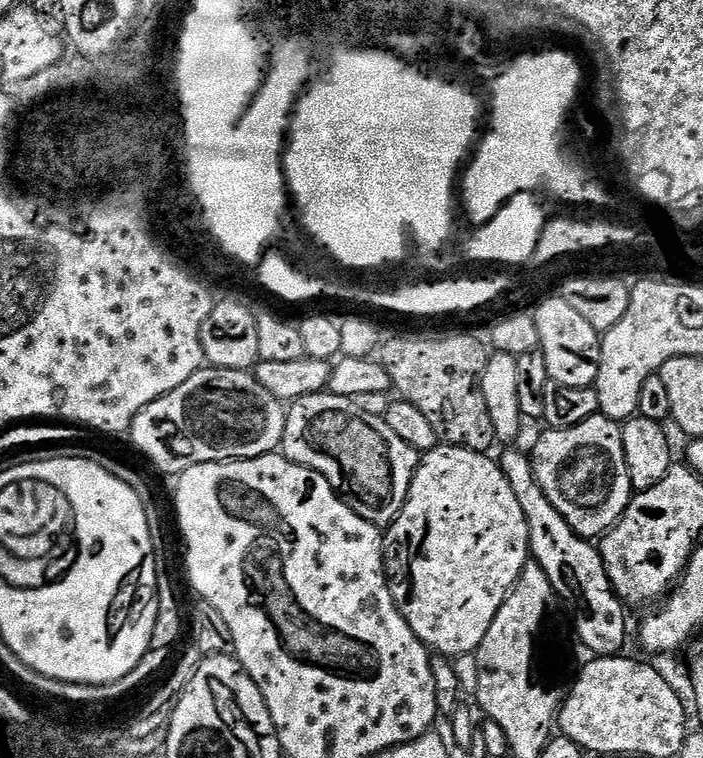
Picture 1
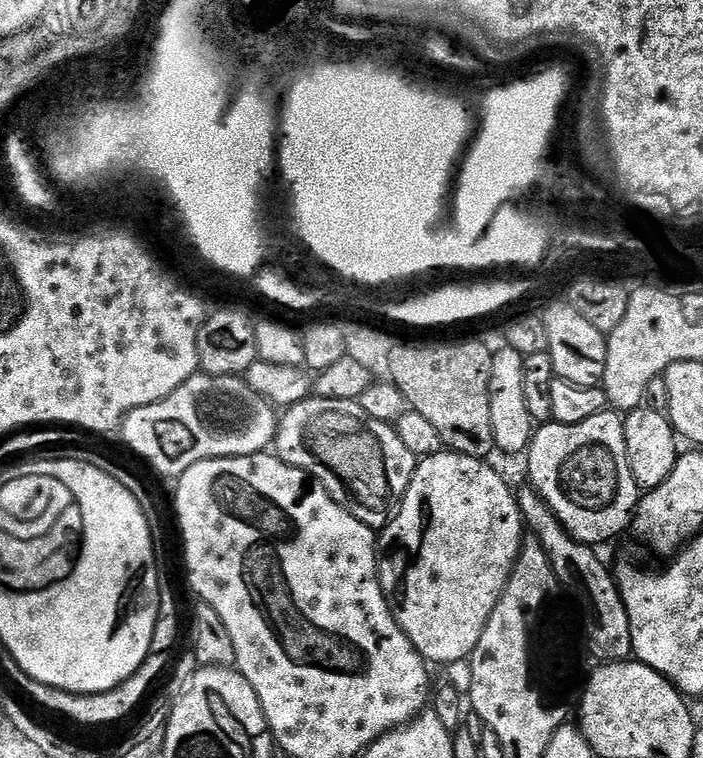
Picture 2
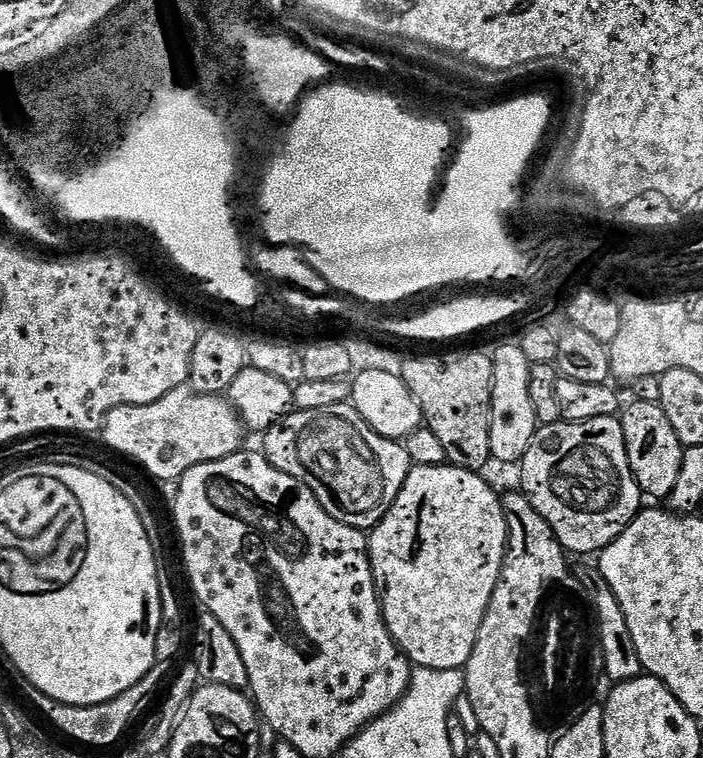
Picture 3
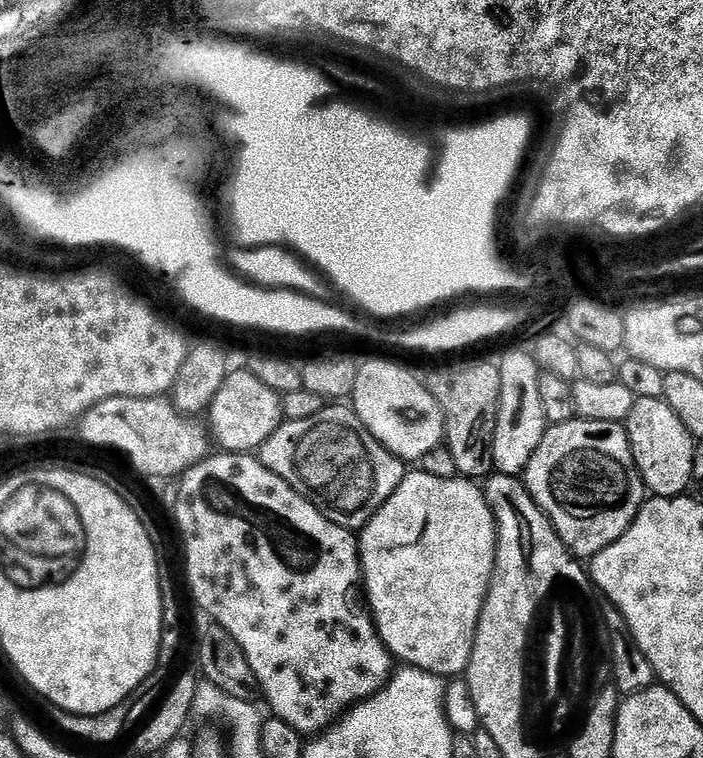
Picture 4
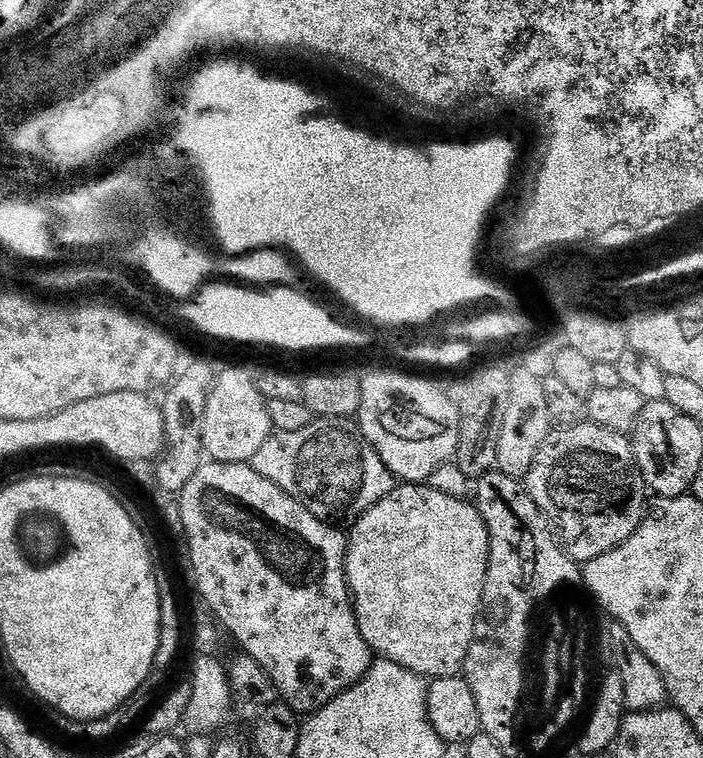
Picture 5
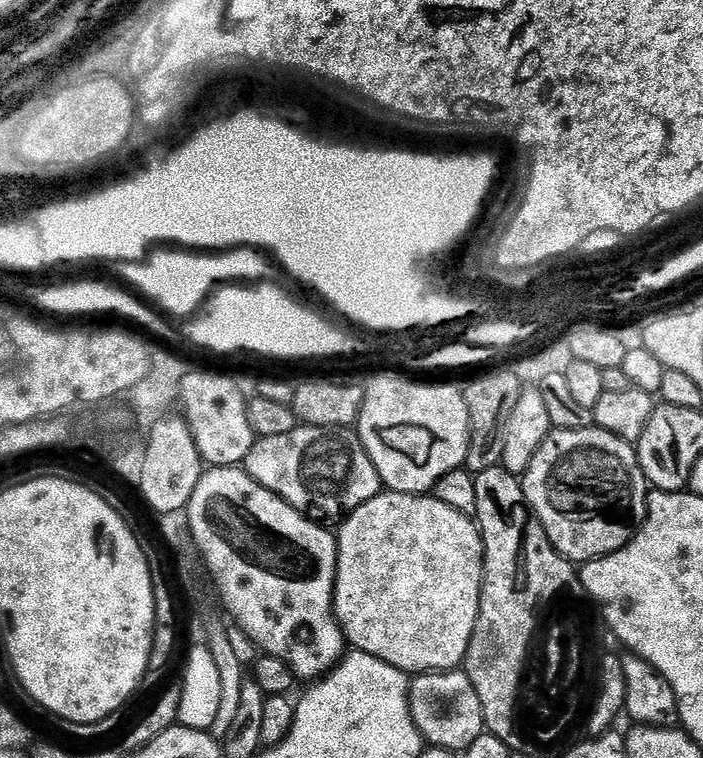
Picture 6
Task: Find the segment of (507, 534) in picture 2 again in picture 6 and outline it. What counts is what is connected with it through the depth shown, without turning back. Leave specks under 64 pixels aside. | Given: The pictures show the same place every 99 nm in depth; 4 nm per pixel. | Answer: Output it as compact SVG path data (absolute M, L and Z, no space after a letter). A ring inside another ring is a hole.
M384 490L380 495L370 498L370 502L347 513L346 519L340 526L336 546L336 589L332 595L332 610L336 614L336 621L340 624L340 631L344 633L345 641L355 651L370 654L405 674L447 672L459 669L464 663L464 655L470 646L470 638L474 634L484 577L484 540L480 537L480 530L475 519L454 510L454 506L446 506L446 502L438 502L434 494Z

